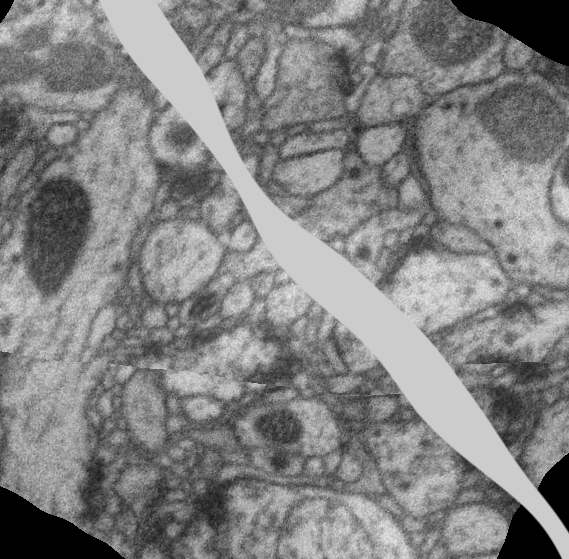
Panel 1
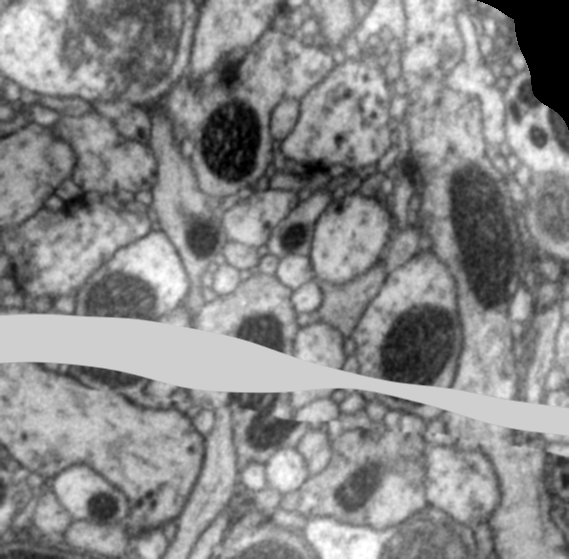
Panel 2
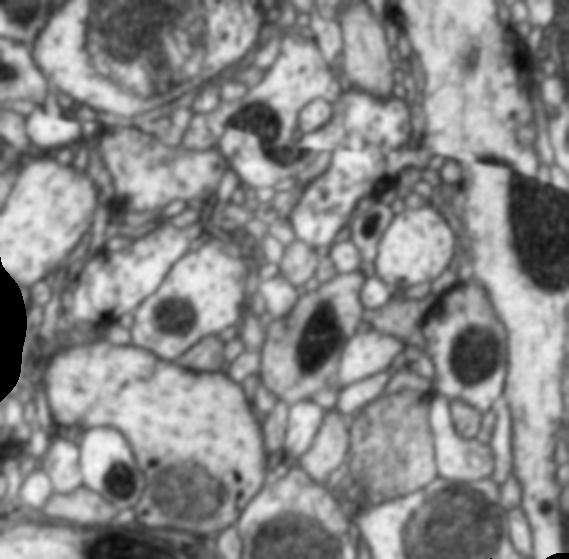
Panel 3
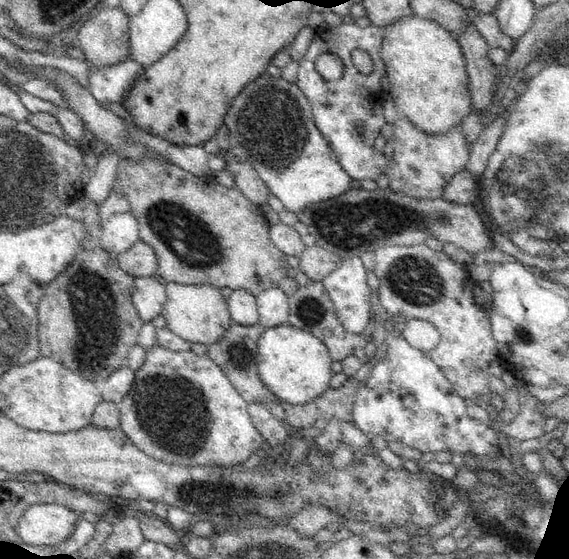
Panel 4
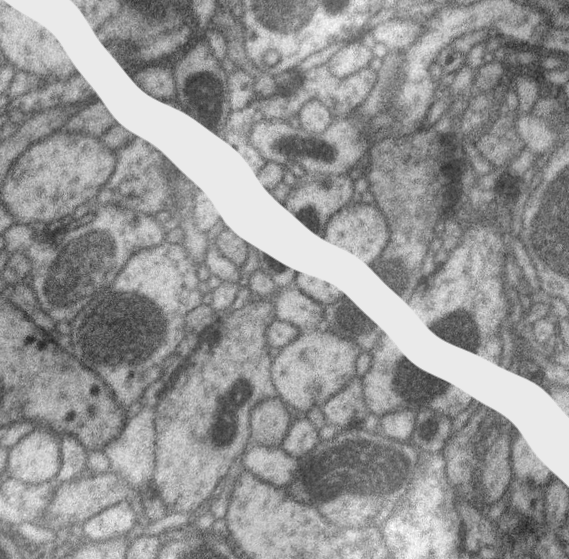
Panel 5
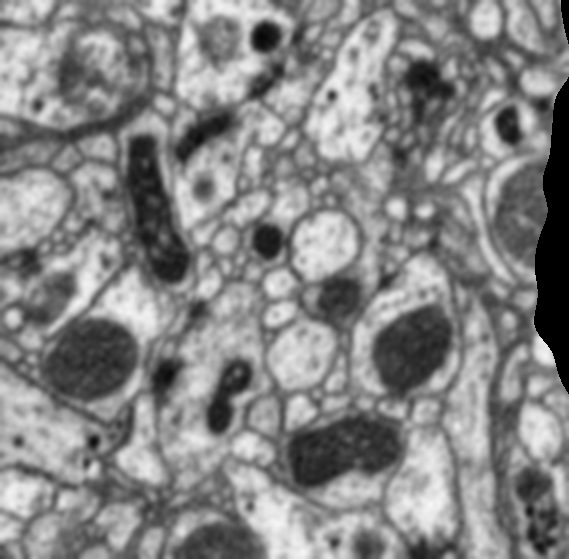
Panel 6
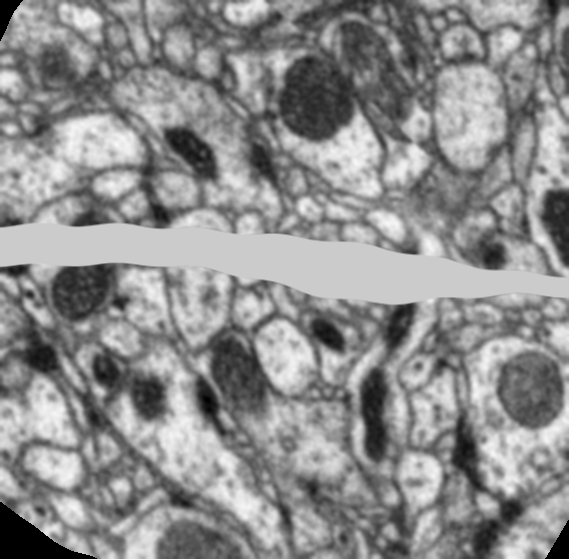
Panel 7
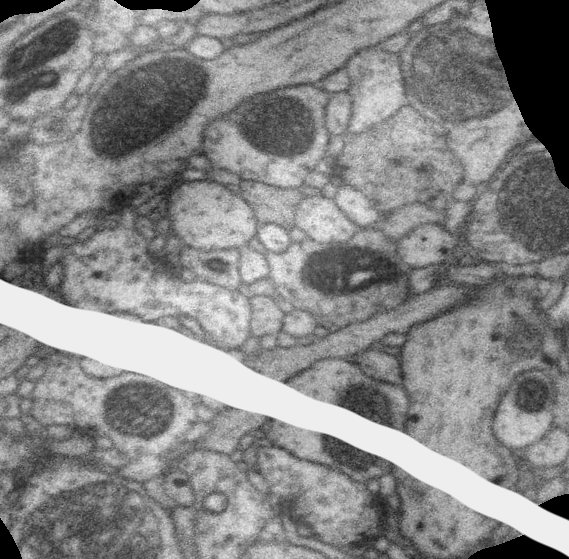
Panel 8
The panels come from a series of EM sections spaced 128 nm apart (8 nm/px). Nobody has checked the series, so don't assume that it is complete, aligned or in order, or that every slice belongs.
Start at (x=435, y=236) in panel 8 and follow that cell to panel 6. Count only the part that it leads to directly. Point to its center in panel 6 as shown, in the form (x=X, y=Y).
(x=246, y=446)

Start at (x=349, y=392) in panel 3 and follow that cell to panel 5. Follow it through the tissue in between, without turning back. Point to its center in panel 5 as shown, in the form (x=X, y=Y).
(x=302, y=437)

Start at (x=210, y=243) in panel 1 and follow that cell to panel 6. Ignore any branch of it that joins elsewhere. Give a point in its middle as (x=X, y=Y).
(x=326, y=241)

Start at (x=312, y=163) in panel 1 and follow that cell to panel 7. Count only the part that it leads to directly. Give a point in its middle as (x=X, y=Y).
(x=201, y=280)

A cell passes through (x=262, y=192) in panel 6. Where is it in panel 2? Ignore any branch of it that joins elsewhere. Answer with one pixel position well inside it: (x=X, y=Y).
(x=250, y=222)

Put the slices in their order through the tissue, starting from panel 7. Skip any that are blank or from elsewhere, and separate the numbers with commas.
7, 5, 6, 4, 2, 8, 3, 1

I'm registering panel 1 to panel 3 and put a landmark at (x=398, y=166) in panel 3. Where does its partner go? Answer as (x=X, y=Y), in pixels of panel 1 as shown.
(x=148, y=354)

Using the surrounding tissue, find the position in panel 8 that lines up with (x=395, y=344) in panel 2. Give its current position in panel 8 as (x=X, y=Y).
(x=274, y=144)

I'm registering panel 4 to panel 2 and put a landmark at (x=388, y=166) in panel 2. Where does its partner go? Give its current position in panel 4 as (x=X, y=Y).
(x=342, y=417)

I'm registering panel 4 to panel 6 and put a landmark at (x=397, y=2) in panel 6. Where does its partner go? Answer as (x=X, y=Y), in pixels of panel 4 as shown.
(x=516, y=493)

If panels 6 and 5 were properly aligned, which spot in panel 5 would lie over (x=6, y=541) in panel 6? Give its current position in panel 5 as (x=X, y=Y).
(x=13, y=511)

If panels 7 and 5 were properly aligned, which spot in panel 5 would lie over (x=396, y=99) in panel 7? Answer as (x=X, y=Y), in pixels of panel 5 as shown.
(x=88, y=239)

